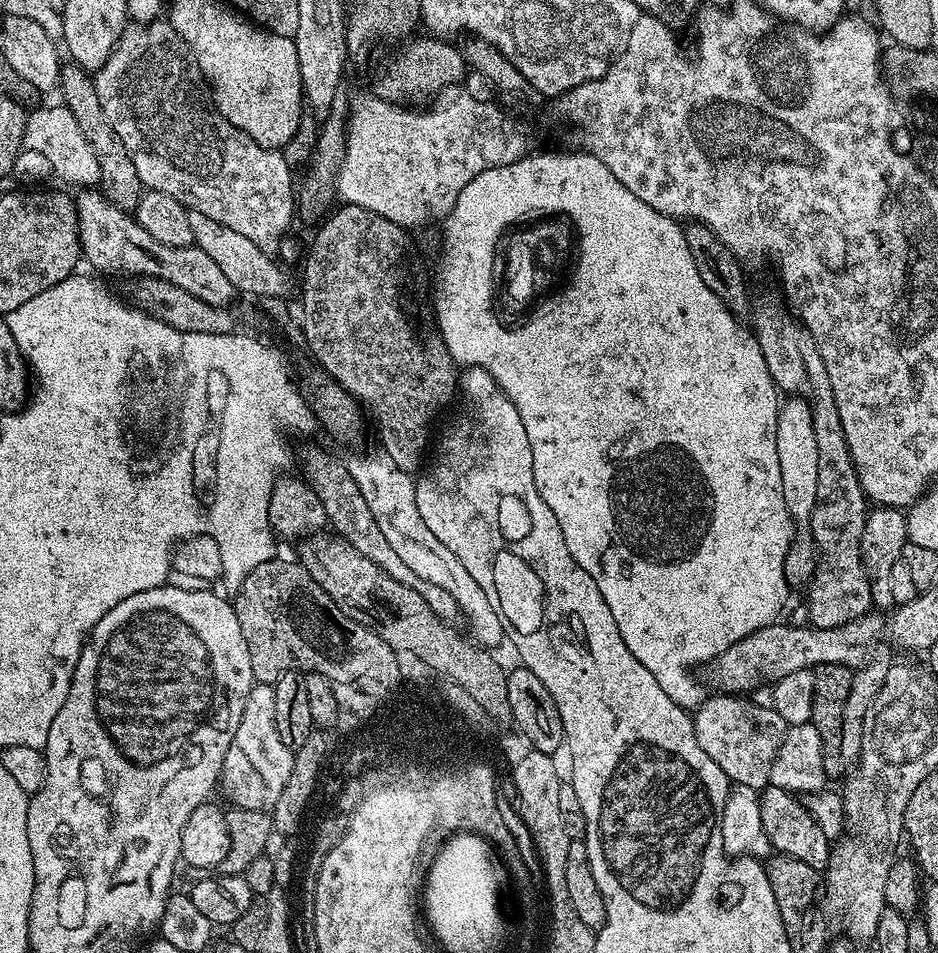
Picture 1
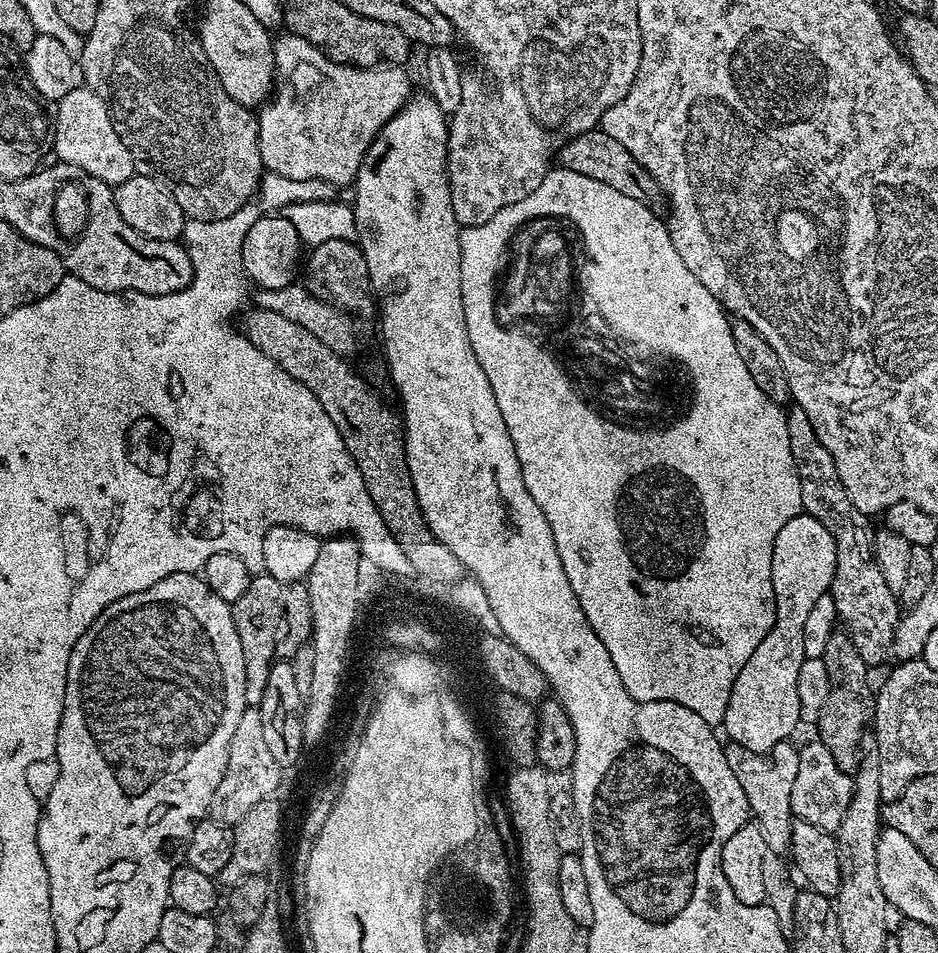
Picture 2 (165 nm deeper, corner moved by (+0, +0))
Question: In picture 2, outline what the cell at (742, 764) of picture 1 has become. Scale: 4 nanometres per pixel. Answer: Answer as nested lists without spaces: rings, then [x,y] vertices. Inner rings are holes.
[[[783,742],[764,753],[751,752],[735,743],[729,743],[727,747],[723,749],[724,763],[732,771],[732,776],[738,778],[740,792],[746,794],[751,819],[760,828],[762,837],[766,838],[766,843],[772,850],[779,854],[787,853],[794,819],[790,790],[794,788],[794,774],[798,774],[800,757],[797,745]]]

